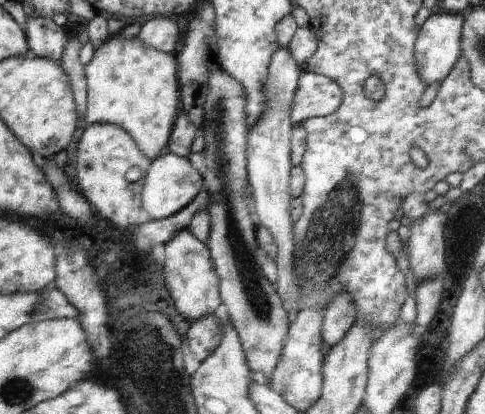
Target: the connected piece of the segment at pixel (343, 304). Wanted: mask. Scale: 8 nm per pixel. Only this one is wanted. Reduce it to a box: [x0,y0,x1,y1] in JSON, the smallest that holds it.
[321,292,357,346]

